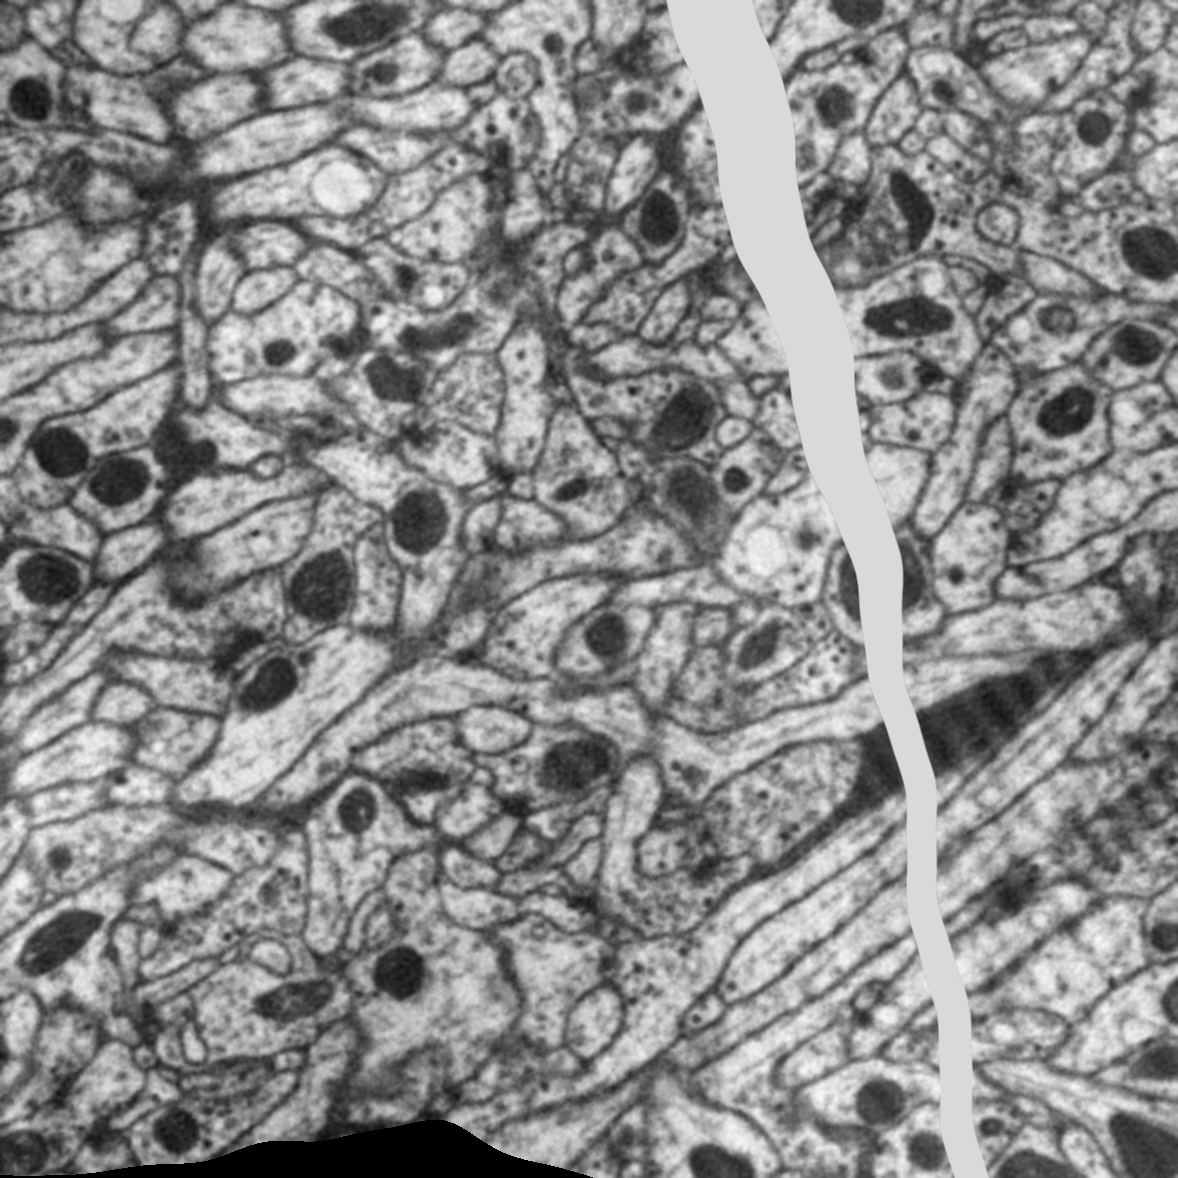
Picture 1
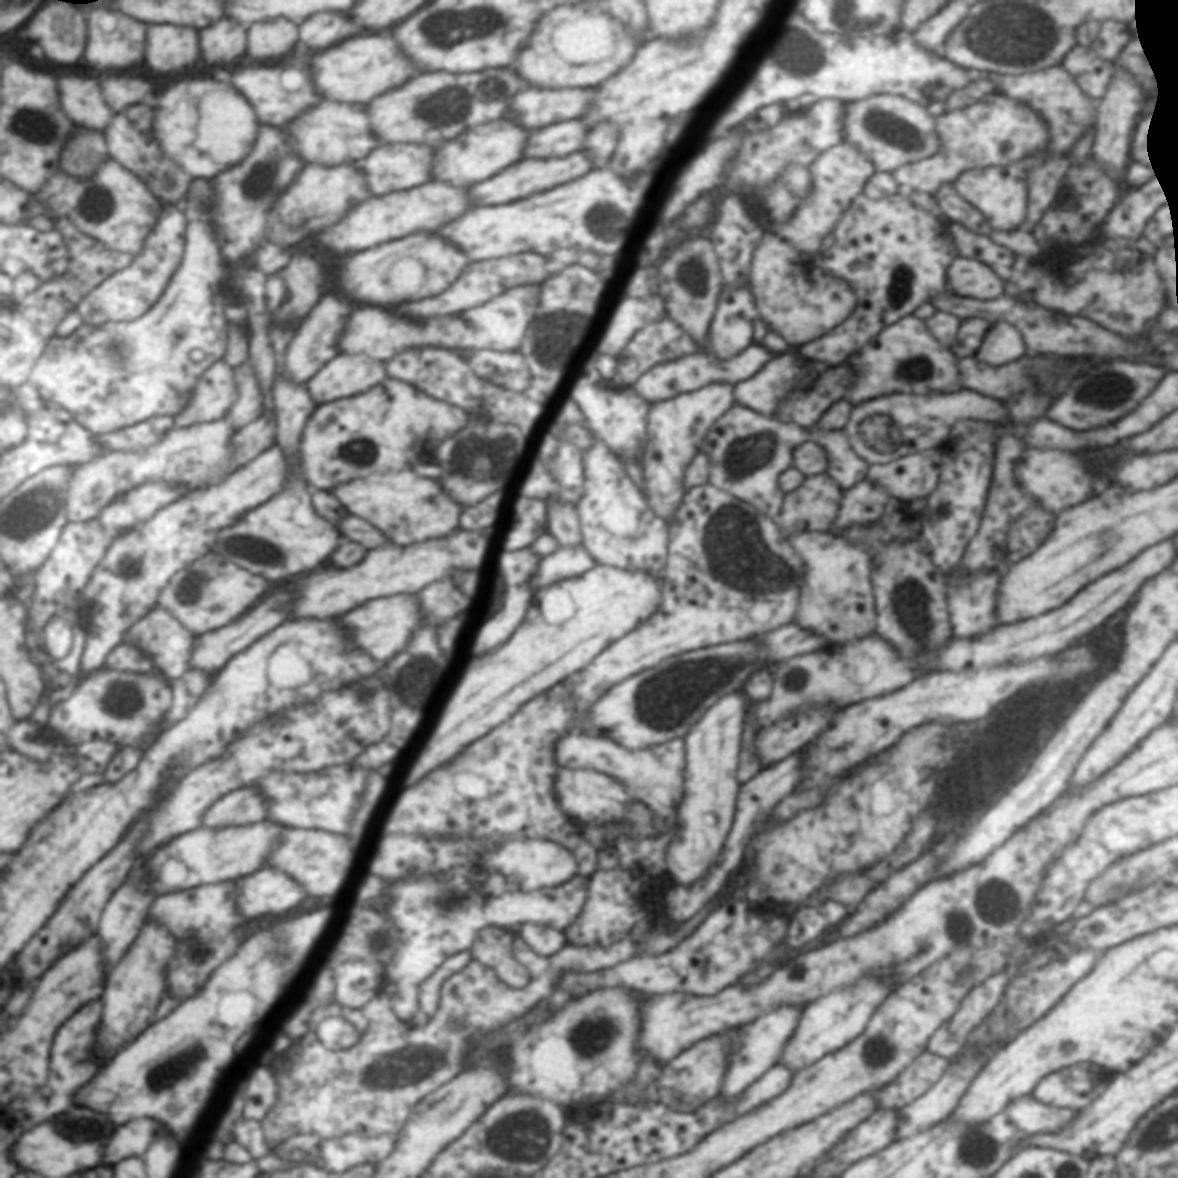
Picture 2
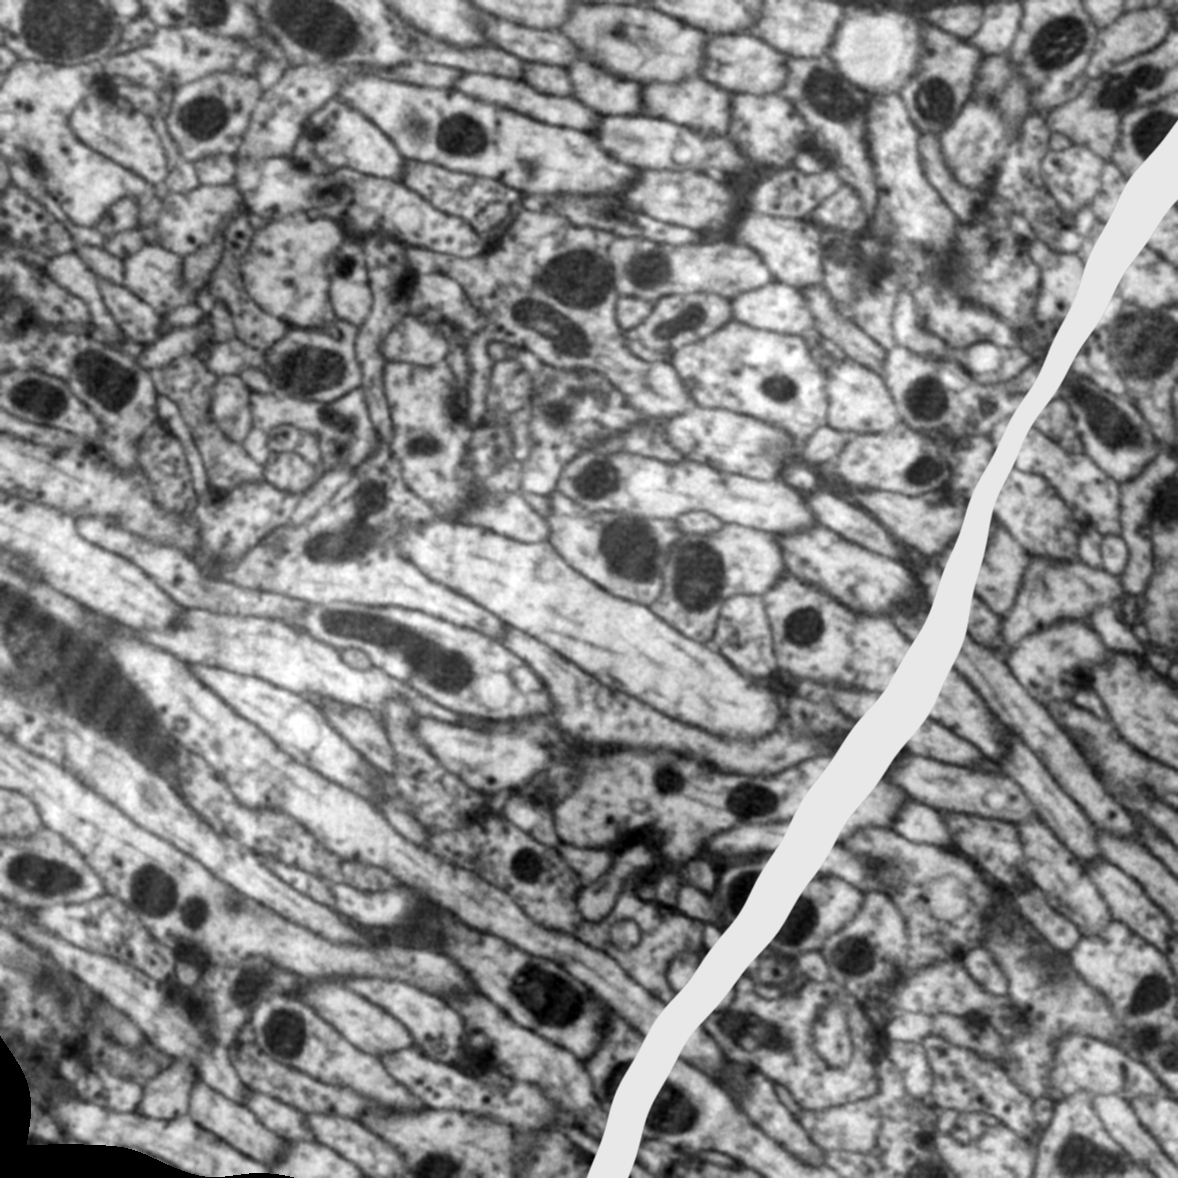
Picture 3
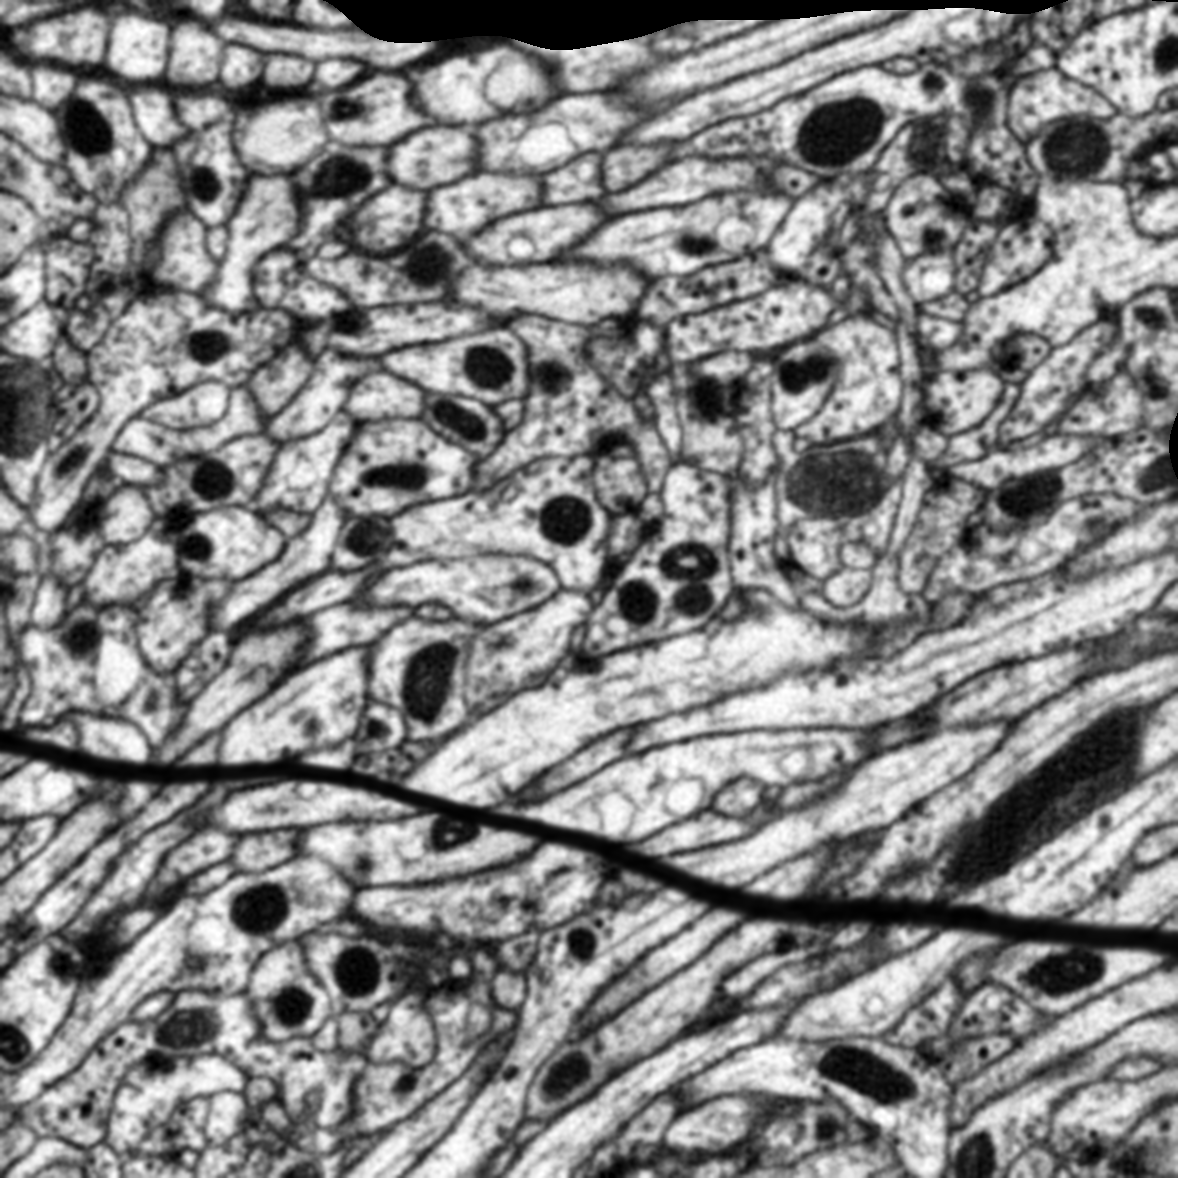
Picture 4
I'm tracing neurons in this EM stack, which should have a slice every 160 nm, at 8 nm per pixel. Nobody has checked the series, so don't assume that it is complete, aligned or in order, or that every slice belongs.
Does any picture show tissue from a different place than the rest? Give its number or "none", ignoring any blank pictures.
none

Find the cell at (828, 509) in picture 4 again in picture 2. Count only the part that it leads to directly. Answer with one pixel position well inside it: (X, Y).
(780, 380)

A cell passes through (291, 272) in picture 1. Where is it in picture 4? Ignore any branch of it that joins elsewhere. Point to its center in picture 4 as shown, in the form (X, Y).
(380, 396)

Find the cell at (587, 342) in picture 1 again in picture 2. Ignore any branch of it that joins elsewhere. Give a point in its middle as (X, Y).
(697, 370)

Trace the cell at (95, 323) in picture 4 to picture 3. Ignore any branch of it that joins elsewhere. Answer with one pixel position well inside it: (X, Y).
(1020, 183)

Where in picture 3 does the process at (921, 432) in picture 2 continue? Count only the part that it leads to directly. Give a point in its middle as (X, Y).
(230, 402)

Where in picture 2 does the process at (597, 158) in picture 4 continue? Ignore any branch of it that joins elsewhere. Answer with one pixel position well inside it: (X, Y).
(484, 150)

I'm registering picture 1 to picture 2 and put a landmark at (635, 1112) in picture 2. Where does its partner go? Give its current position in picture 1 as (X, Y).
(551, 1045)

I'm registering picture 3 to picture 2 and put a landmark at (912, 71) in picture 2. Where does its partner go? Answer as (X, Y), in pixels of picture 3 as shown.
(168, 61)

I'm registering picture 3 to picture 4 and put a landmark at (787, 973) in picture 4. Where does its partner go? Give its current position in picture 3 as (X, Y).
(317, 893)

